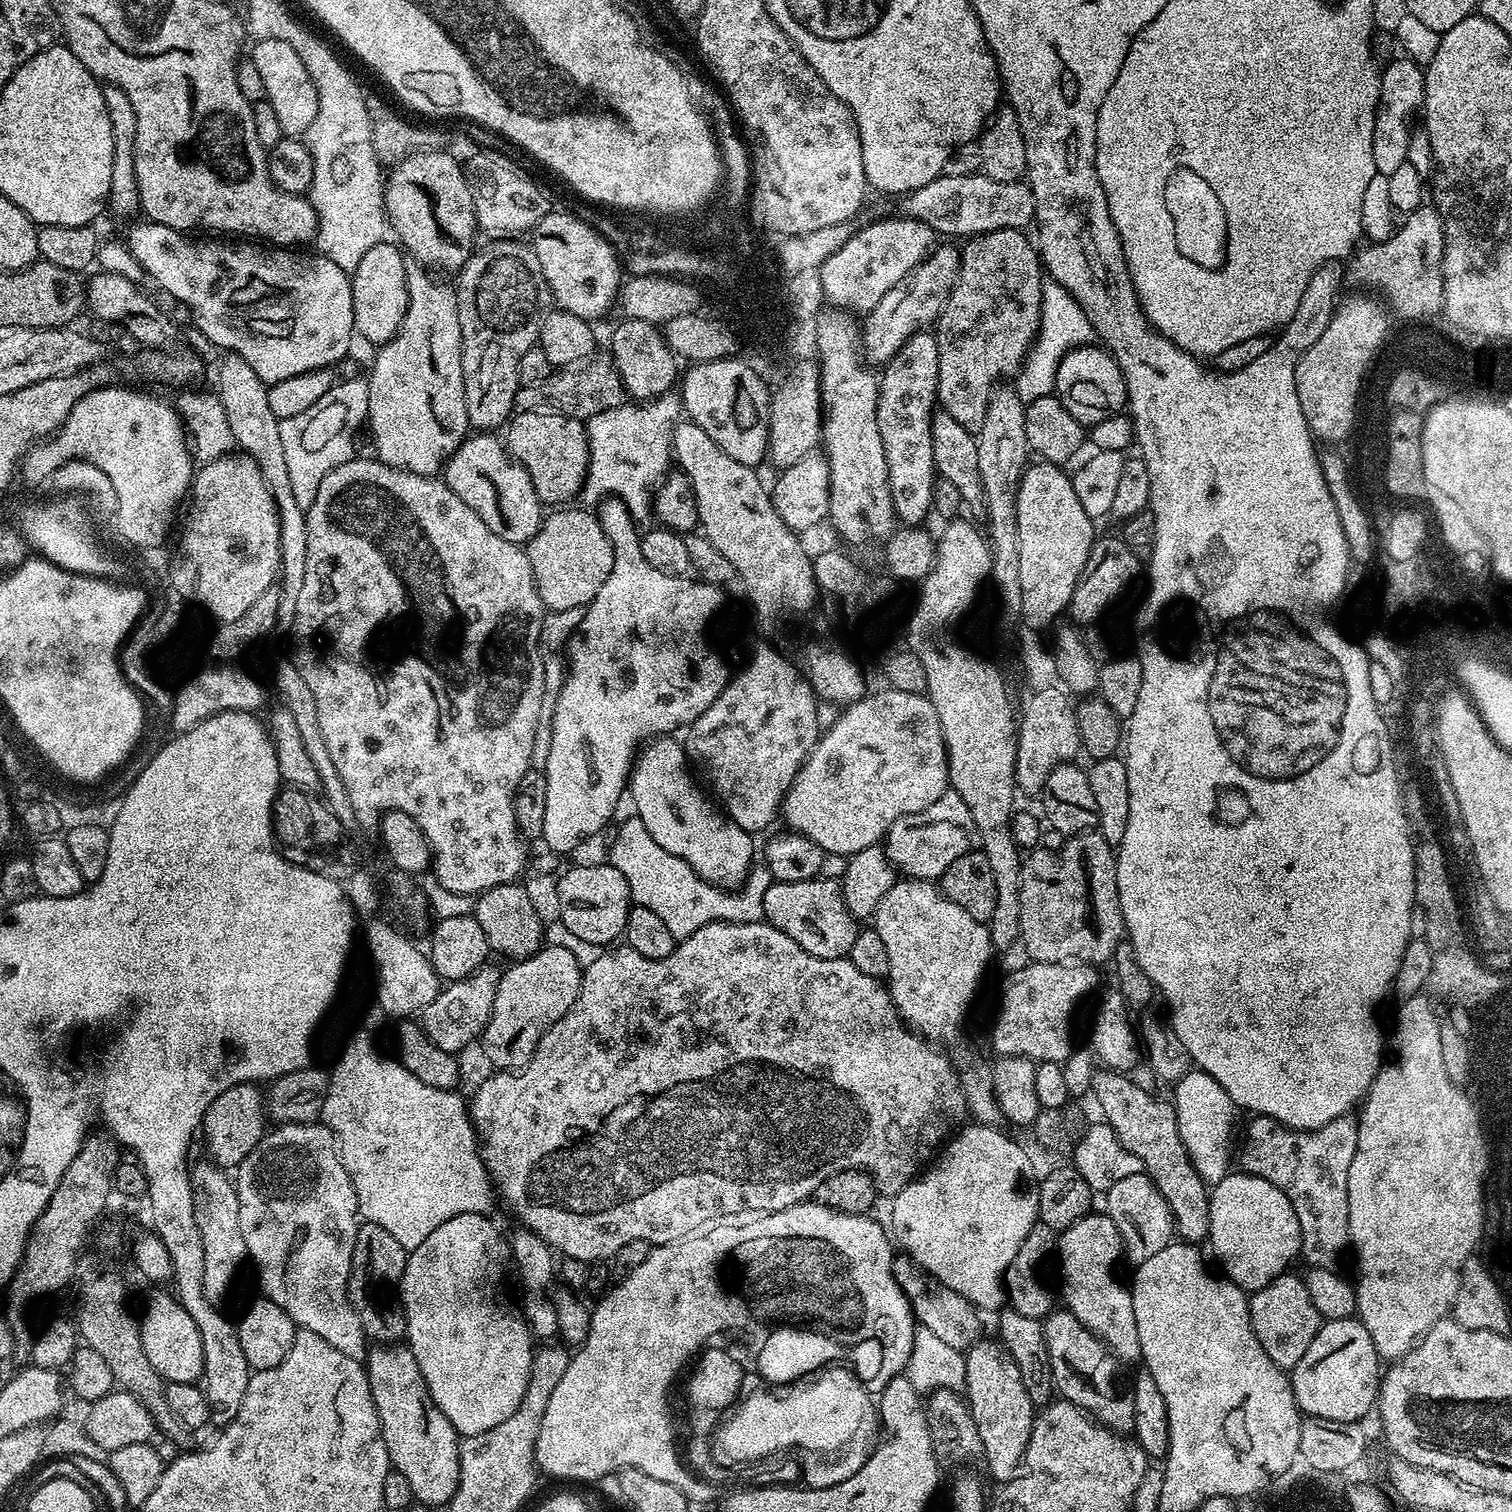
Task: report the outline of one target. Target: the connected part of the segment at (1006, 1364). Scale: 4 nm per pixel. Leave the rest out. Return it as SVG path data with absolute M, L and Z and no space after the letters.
M981 1338L967 1349L964 1388L974 1426L978 1426L978 1438L982 1438L983 1463L988 1463L988 1472L994 1479L1007 1482L1021 1471L1032 1433L1034 1405L1026 1386L1022 1386L1022 1374L1018 1374L1014 1358L1003 1344L992 1340Z

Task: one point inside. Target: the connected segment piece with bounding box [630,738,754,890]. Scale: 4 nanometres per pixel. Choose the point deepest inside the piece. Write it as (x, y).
(673, 808)

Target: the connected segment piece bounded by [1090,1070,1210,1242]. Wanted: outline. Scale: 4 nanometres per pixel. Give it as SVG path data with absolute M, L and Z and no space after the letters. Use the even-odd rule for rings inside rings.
M1096 1070L1092 1073L1091 1095L1096 1095L1100 1103L1100 1112L1103 1123L1109 1124L1122 1146L1130 1150L1130 1154L1142 1158L1144 1172L1152 1179L1152 1185L1159 1190L1162 1198L1170 1206L1175 1231L1179 1239L1184 1242L1201 1242L1208 1239L1208 1227L1210 1226L1210 1195L1209 1185L1199 1176L1198 1170L1192 1165L1187 1154L1187 1148L1183 1145L1182 1135L1179 1134L1179 1126L1176 1121L1175 1107L1166 1099L1159 1100L1151 1096L1140 1084L1131 1080L1131 1075L1117 1072L1115 1070Z

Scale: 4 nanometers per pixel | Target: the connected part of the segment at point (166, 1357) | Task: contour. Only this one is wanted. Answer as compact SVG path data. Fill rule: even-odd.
M156 1290L148 1300L148 1309L142 1313L140 1330L142 1347L146 1358L165 1382L174 1384L196 1384L204 1375L202 1334L194 1326L194 1318L186 1314L180 1301L168 1290Z

